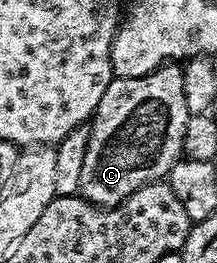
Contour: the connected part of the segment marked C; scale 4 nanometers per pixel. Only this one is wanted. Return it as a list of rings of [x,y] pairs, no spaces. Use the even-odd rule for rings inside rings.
[[[176,63],[159,66],[143,77],[114,77],[105,90],[90,122],[89,148],[85,148],[85,164],[81,167],[79,194],[95,206],[116,206],[145,184],[166,179],[183,152],[185,126],[190,114],[183,94],[183,69]]]

